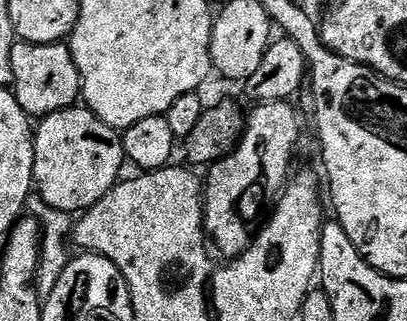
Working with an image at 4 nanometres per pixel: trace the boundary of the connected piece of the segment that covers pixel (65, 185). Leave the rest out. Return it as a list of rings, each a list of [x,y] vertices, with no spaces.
[[[85,105],[65,107],[63,111],[45,116],[37,124],[34,132],[34,187],[37,198],[52,209],[67,213],[85,213],[91,210],[113,187],[118,186],[123,178],[122,163],[126,162],[122,135],[114,128],[104,125],[104,121],[100,121],[100,117],[93,115]]]

